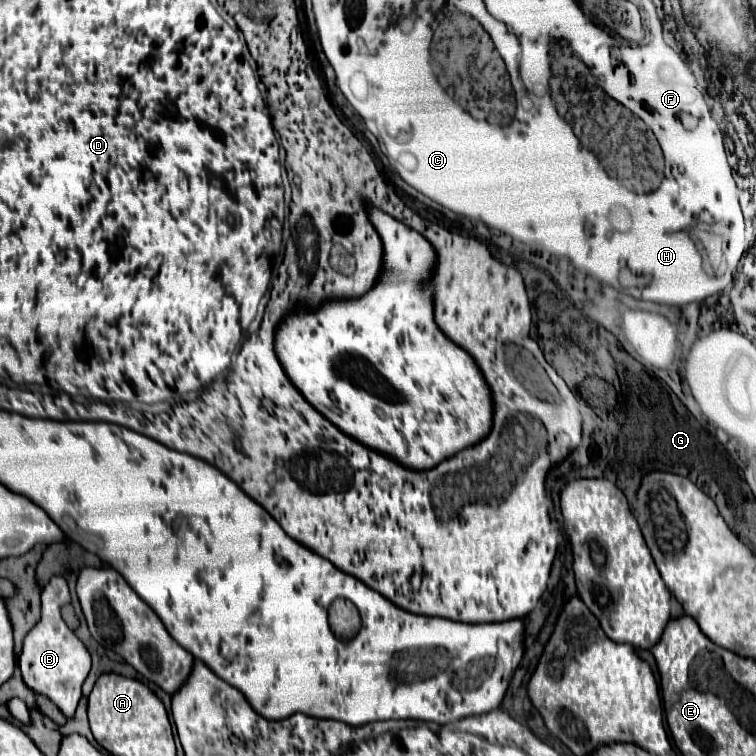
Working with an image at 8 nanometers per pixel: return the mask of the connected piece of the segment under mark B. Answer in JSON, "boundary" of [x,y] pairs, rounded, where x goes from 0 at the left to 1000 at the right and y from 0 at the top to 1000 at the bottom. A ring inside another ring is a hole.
{"boundary":[[[69,762],[56,778],[56,817],[34,839],[29,862],[24,868],[24,884],[40,913],[66,923],[85,947],[98,947],[103,926],[108,923],[108,902],[119,889],[119,865],[114,854],[98,841],[79,815],[79,804],[93,796],[93,780],[85,762]]]}

